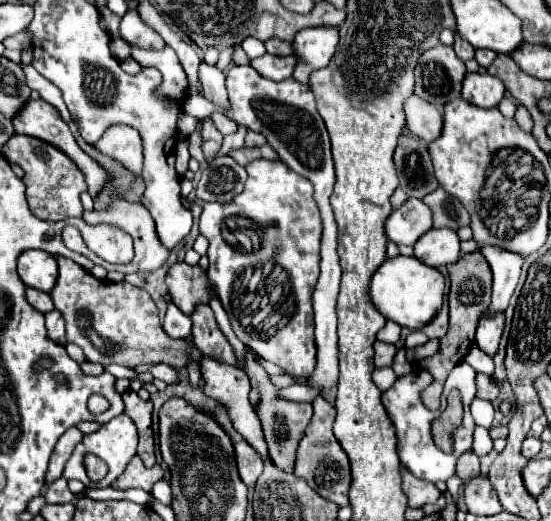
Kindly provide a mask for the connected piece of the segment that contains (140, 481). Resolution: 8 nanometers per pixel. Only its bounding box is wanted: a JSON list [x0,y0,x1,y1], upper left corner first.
[115,456,165,492]

